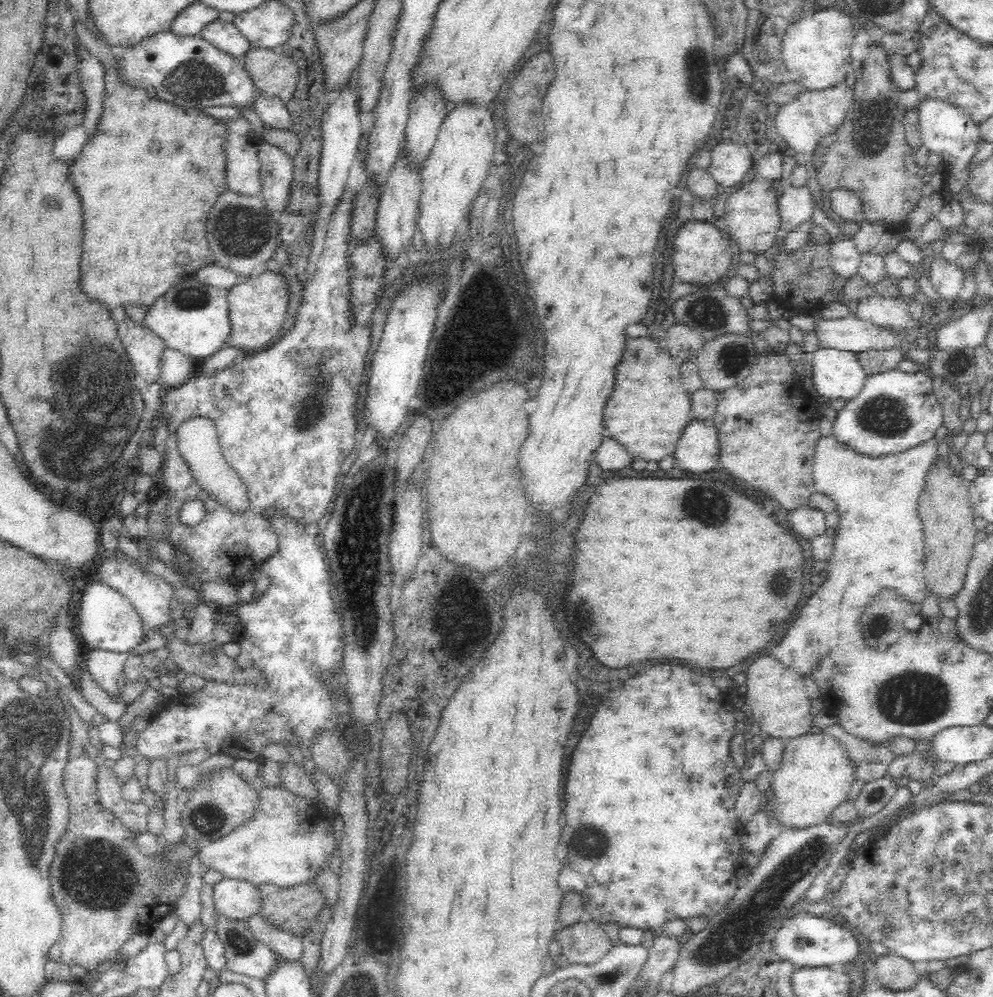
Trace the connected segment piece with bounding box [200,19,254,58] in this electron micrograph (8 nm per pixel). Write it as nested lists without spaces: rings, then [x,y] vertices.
[[[220,19],[208,24],[200,32],[200,36],[217,46],[218,49],[239,58],[242,58],[248,50],[254,47],[250,45],[250,41],[242,35],[233,22],[224,22]]]

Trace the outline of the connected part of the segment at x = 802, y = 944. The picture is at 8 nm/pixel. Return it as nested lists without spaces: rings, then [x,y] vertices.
[[[796,909],[785,917],[781,930],[774,938],[774,951],[796,967],[831,967],[834,964],[846,964],[858,958],[860,954],[860,938],[856,938],[855,930],[847,924],[835,924],[822,916],[806,913]]]

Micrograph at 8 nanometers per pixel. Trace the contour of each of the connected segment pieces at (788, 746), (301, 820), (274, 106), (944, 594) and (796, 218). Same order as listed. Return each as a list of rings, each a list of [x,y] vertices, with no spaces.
[[[809,733],[786,740],[781,765],[772,772],[772,798],[776,802],[772,808],[773,822],[783,828],[798,830],[826,823],[826,816],[848,801],[855,768],[845,749],[832,735]]]
[[[266,785],[258,792],[258,806],[251,817],[220,838],[201,844],[196,861],[206,863],[208,867],[222,873],[225,878],[240,879],[254,885],[272,883],[280,887],[289,887],[311,882],[326,866],[329,866],[336,854],[338,840],[336,840],[334,820],[335,815],[322,802],[319,795],[306,798],[283,786]]]
[[[262,94],[259,95],[258,98],[256,98],[256,102],[254,102],[254,110],[261,118],[262,122],[264,122],[265,126],[288,131],[290,131],[292,126],[294,126],[294,121],[292,121],[293,116],[290,109],[288,109],[288,105],[286,105],[286,103],[276,95],[266,97]]]
[[[939,460],[926,476],[926,486],[918,499],[917,513],[921,520],[924,541],[923,577],[927,589],[937,598],[952,600],[966,584],[966,574],[977,541],[973,510],[969,501],[969,483]]]
[[[783,185],[778,200],[778,213],[781,221],[780,232],[788,234],[797,231],[800,224],[813,220],[815,204],[808,186],[794,188]]]

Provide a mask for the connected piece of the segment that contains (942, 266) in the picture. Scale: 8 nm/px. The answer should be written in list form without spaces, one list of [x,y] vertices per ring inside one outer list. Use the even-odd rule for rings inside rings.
[[[941,257],[932,262],[928,279],[941,298],[950,302],[958,298],[966,280],[966,271]]]

